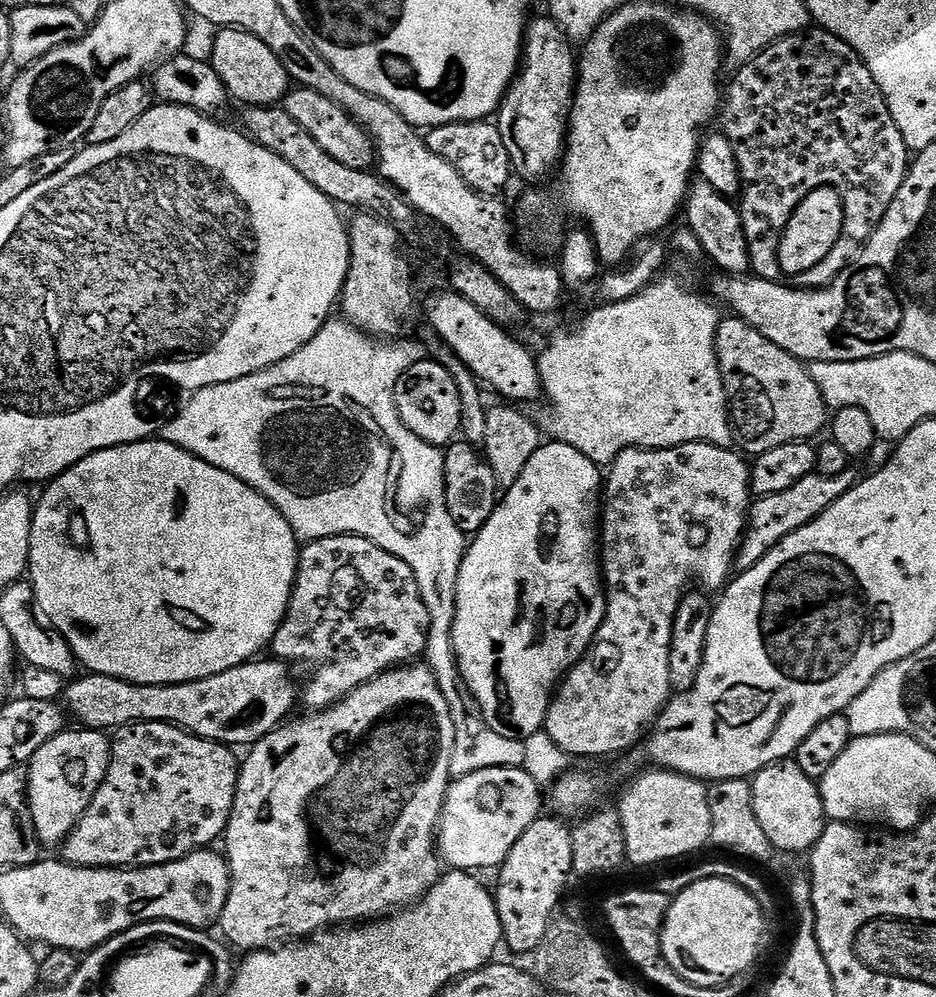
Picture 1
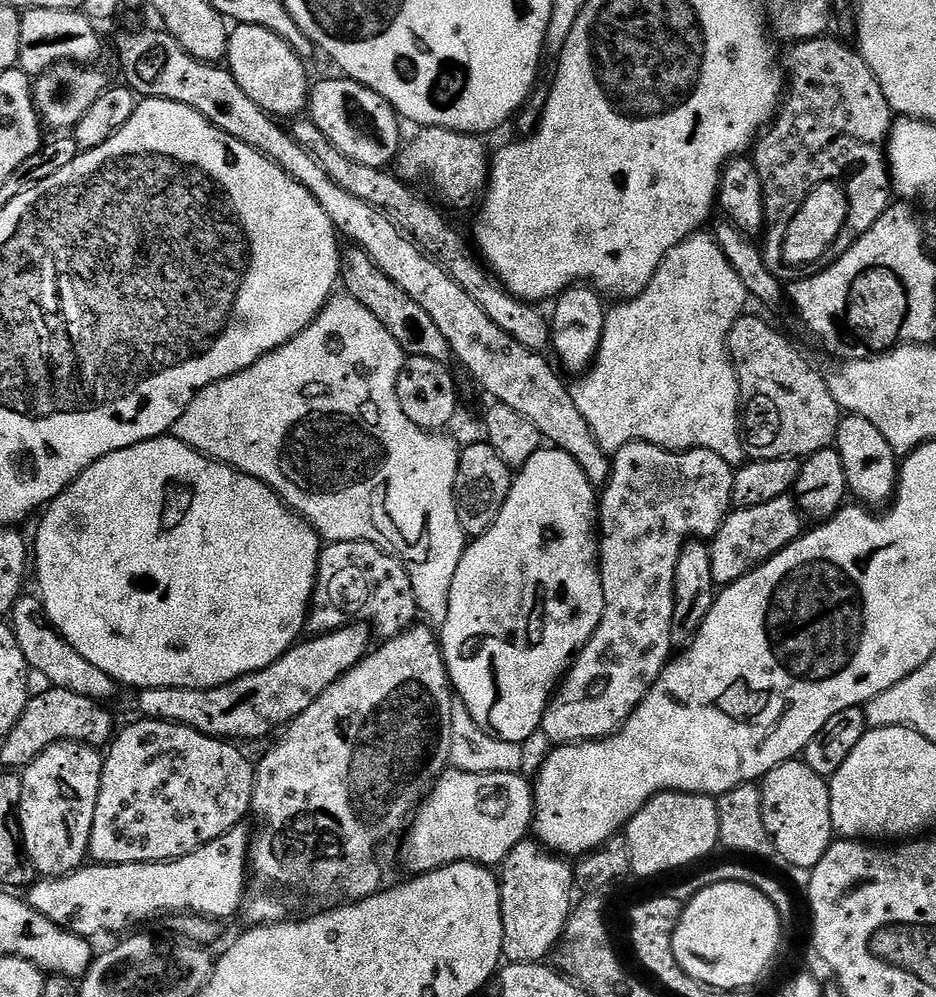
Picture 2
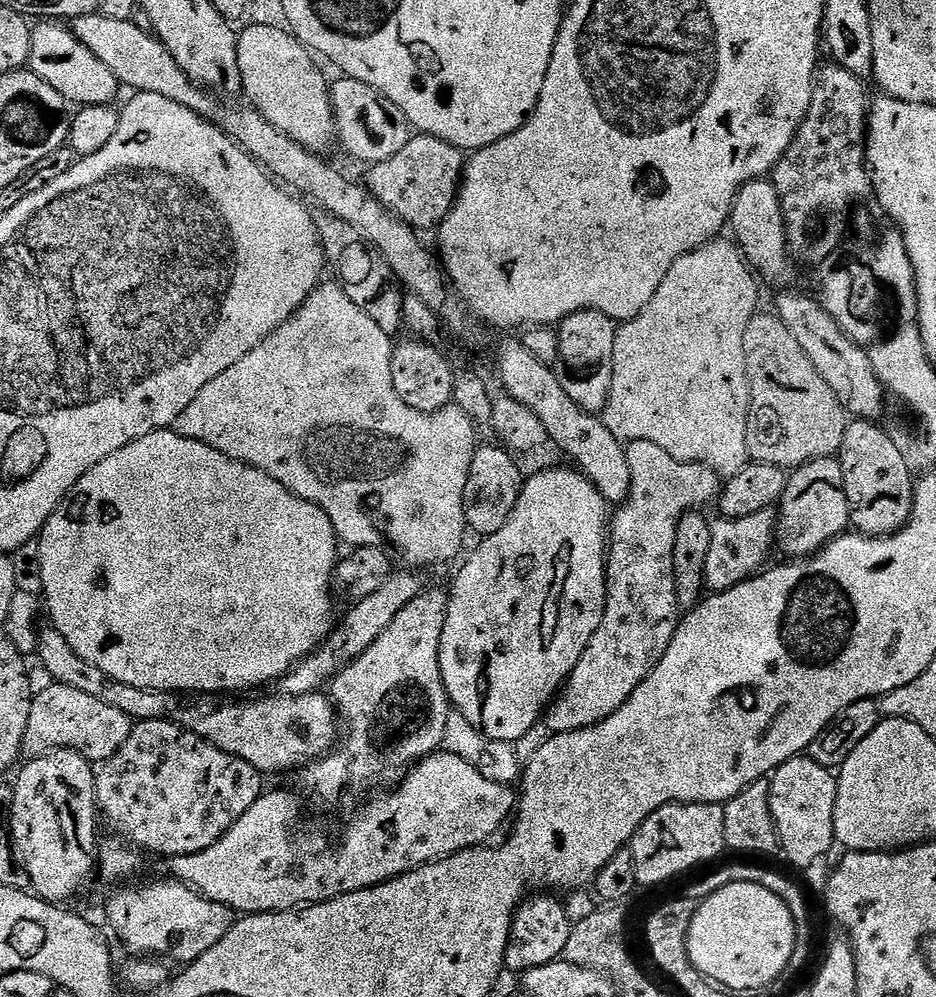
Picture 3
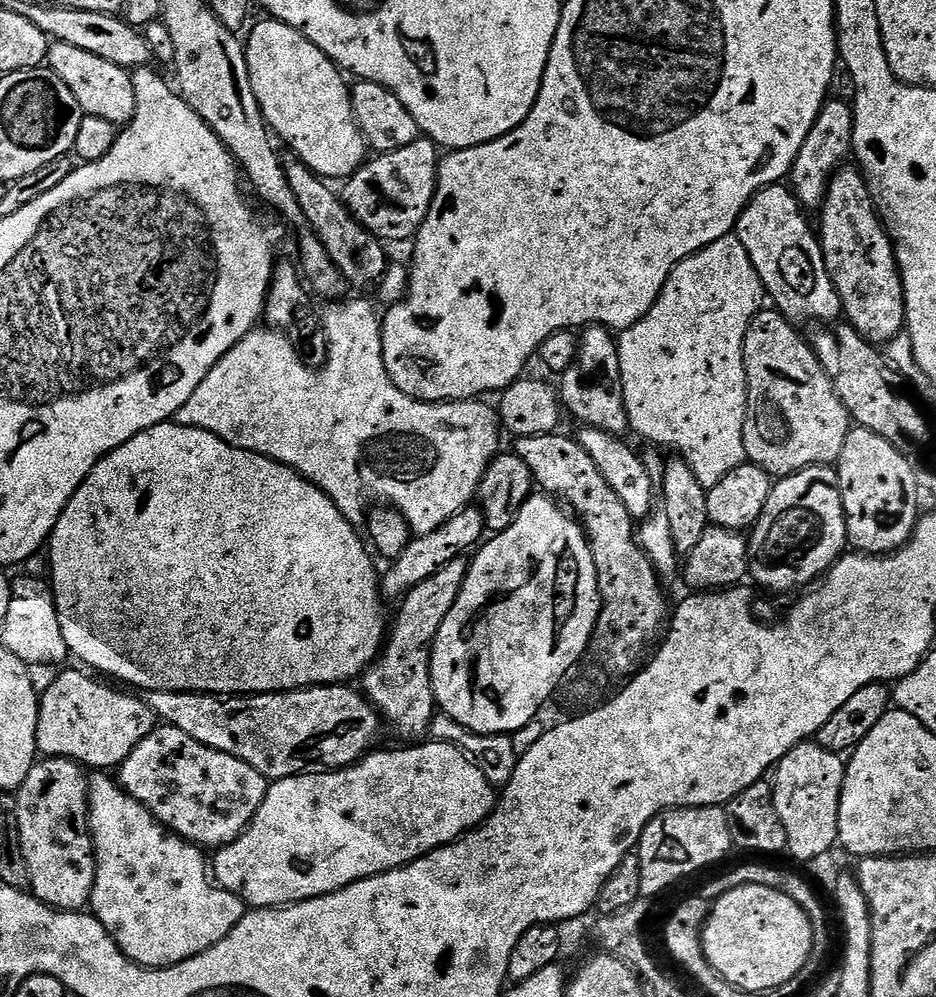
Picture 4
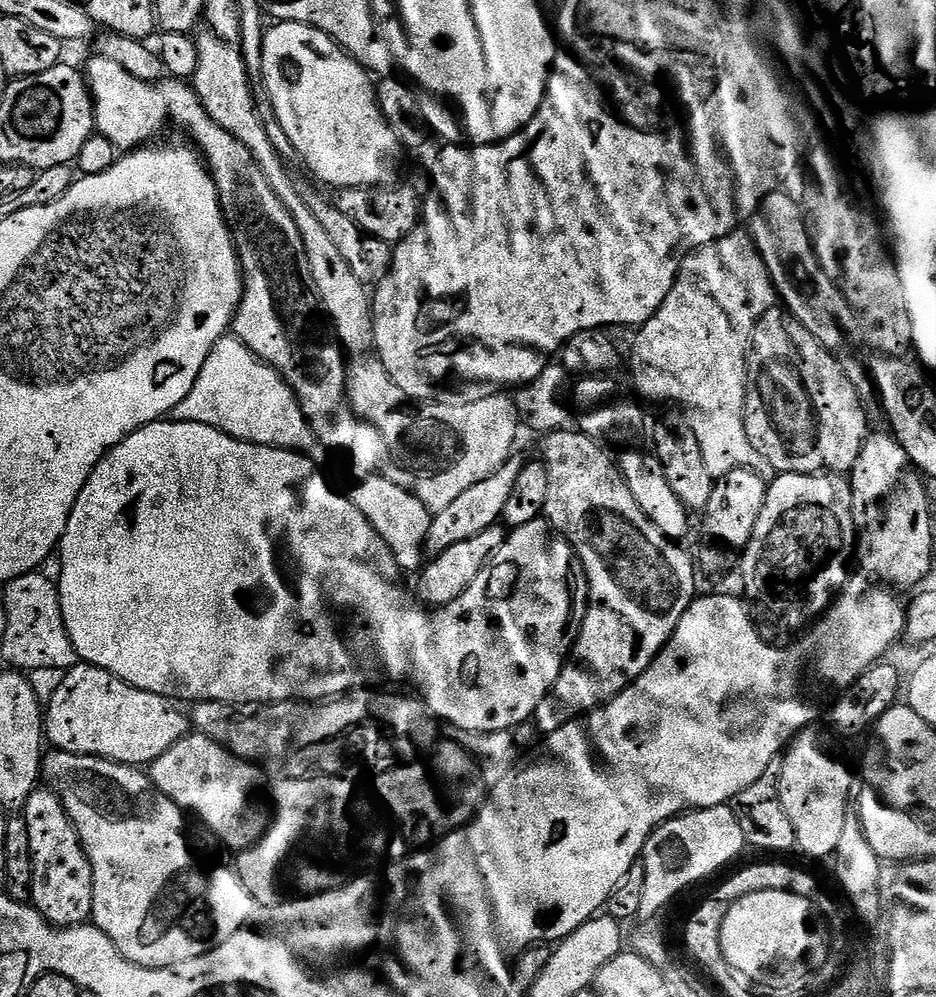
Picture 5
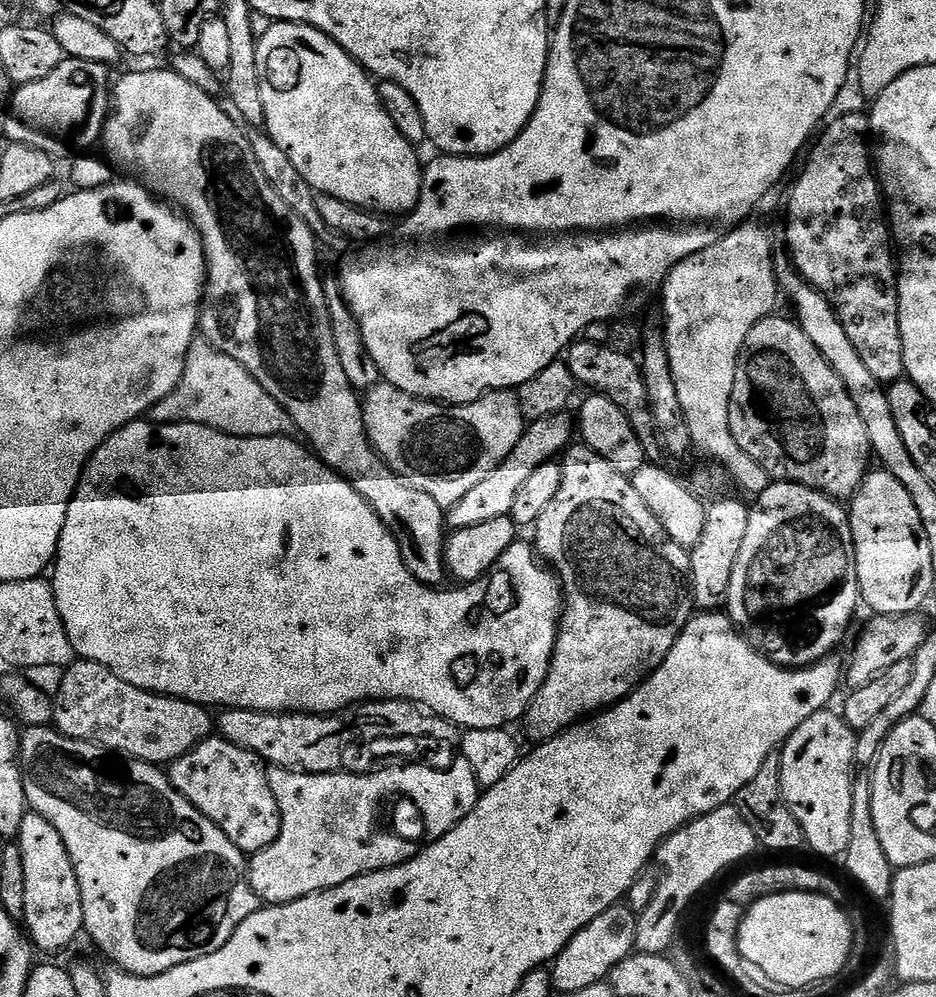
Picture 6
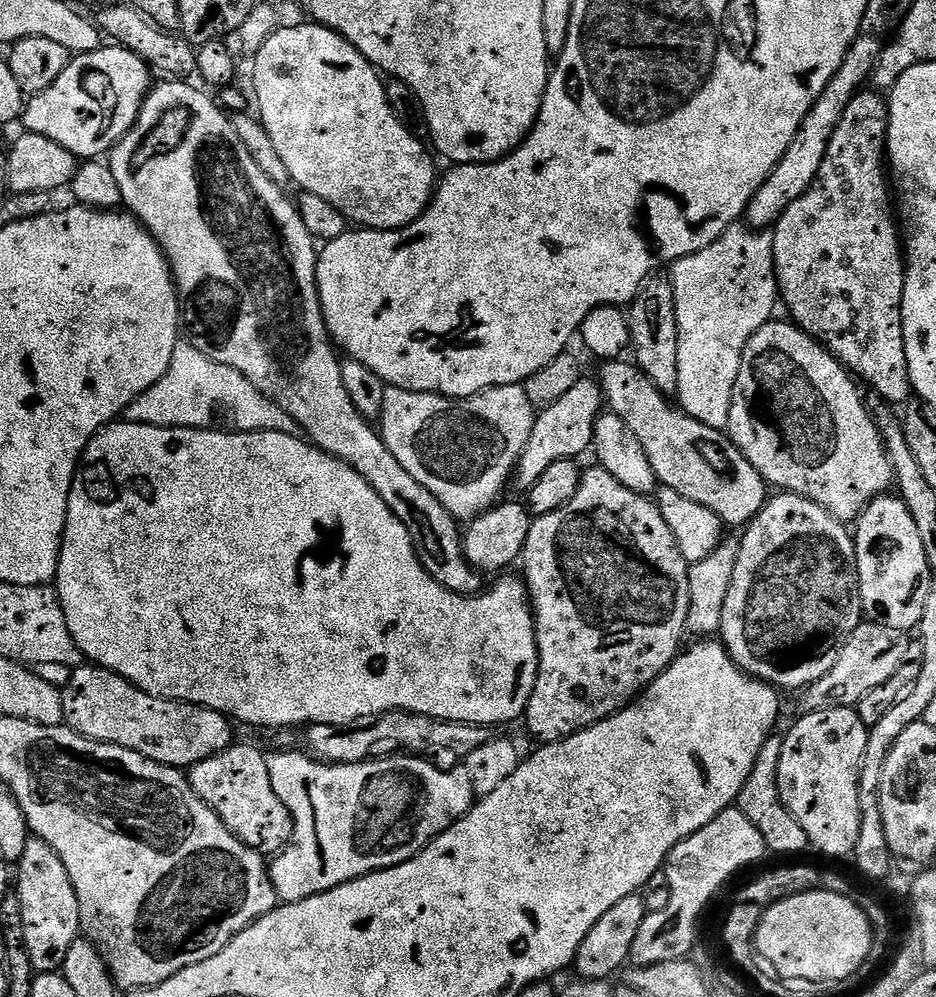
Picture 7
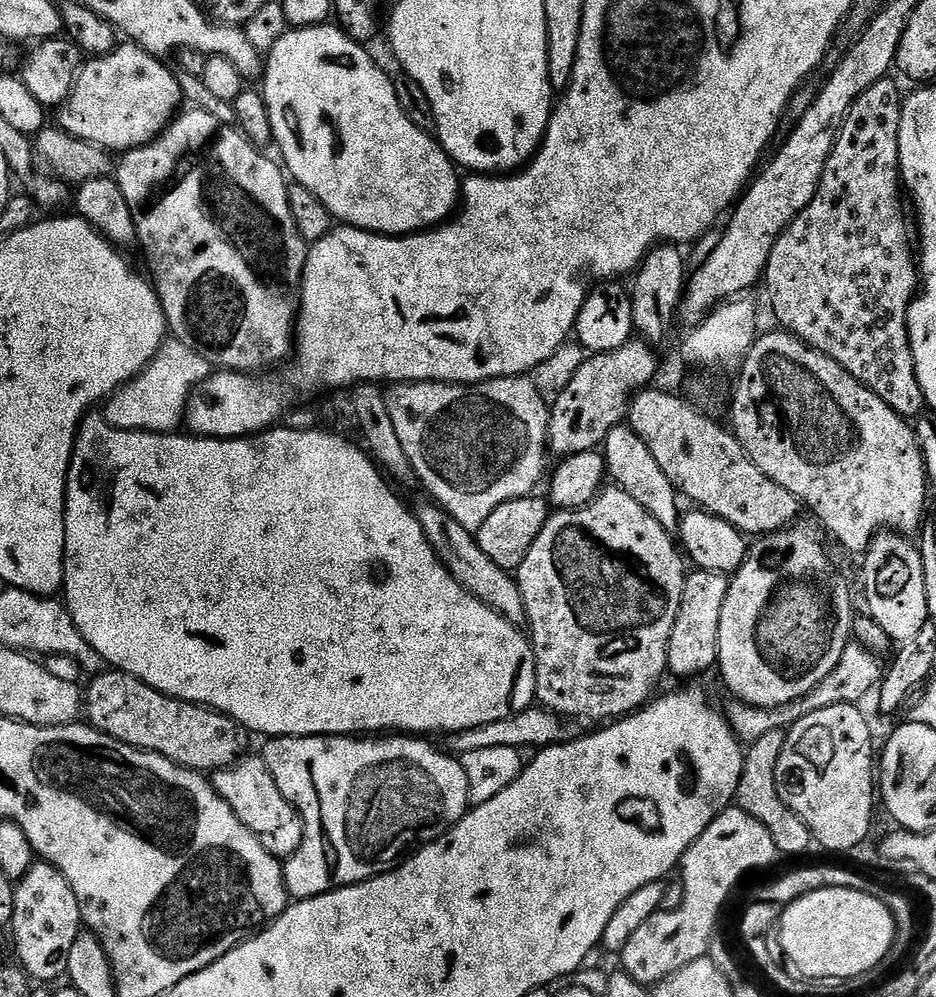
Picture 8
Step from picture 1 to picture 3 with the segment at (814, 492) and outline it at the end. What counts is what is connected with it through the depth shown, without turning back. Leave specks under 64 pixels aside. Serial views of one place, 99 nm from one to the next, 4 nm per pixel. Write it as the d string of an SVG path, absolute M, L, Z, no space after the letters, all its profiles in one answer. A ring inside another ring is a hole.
M772 508L756 514L715 519L711 526L709 555L706 557L705 589L711 593L725 592L752 578L775 543L777 511Z

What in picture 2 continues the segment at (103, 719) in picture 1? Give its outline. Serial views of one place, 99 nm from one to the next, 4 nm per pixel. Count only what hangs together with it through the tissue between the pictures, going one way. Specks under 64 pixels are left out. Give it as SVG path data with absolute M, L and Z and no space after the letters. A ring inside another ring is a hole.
M349 622L338 630L308 639L293 644L290 651L278 658L278 662L266 666L261 672L243 676L217 688L145 688L137 695L140 696L136 700L136 708L140 711L137 713L149 720L169 720L171 724L184 724L188 728L198 730L203 736L215 736L229 742L260 740L272 731L275 733L283 729L297 716L310 710L310 706L318 702L318 698L331 684L338 682L338 678L342 678L354 665L369 655L373 647L374 632L367 623Z

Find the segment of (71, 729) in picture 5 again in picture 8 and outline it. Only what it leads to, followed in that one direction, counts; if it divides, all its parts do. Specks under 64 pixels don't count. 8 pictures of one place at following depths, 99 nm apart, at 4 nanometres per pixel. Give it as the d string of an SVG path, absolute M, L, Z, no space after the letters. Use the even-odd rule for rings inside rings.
M105 670L91 677L90 683L82 696L82 712L87 723L126 746L165 756L201 774L228 768L249 751L249 733L237 720L213 708L176 700L125 672Z

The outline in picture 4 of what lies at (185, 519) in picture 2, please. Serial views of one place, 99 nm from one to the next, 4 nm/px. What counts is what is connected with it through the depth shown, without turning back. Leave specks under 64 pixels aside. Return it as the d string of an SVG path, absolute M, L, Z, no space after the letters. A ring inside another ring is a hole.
M165 422L153 428L147 428L142 430L142 434L130 438L130 442L118 446L109 456L103 456L98 462L98 466L94 466L94 470L90 470L90 474L84 479L82 486L78 486L74 498L70 498L66 510L62 510L62 514L58 518L58 522L54 526L52 535L46 545L48 560L52 563L50 585L53 600L56 603L58 622L61 624L62 636L65 639L69 653L75 658L77 656L82 663L89 664L92 668L97 668L97 670L92 670L95 670L97 673L105 672L105 674L100 674L103 674L105 677L113 676L113 678L108 678L111 678L113 681L121 680L124 683L121 685L124 686L133 684L134 687L140 688L136 690L143 690L144 692L166 690L167 692L206 692L213 696L255 696L257 692L296 692L300 688L318 688L326 684L352 682L355 676L356 679L363 677L364 671L380 655L381 647L386 639L383 604L385 601L382 599L382 580L378 572L376 576L376 568L372 565L373 553L370 551L369 545L365 543L362 536L362 541L360 541L360 536L356 532L359 532L357 525L347 520L342 514L342 510L338 510L338 506L334 506L331 498L322 490L318 490L318 486L314 486L309 480L305 480L303 476L297 474L290 466L280 464L276 460L266 458L262 454L254 454L250 450L242 450L241 448L230 446L222 438L218 438L201 428L182 426L175 422Z

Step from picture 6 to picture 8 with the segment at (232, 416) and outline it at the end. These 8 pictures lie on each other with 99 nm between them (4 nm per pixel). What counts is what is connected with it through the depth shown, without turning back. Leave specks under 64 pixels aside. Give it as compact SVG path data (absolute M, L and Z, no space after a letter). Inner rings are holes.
M175 338L165 339L158 354L133 380L127 380L121 388L108 397L102 408L105 420L114 428L131 432L175 433L185 423L188 399L196 385L211 376L213 365L198 354L186 342Z

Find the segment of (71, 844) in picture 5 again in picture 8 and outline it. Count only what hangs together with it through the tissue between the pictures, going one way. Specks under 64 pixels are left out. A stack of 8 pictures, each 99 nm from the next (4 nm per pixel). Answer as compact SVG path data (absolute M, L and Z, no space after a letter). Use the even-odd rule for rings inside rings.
M37 862L18 881L15 889L14 914L10 925L12 940L16 943L15 959L33 981L56 980L59 976L63 977L67 973L67 958L70 957L71 946L82 931L78 898L74 898L74 890L70 890L70 882L66 882L64 875L52 864Z

